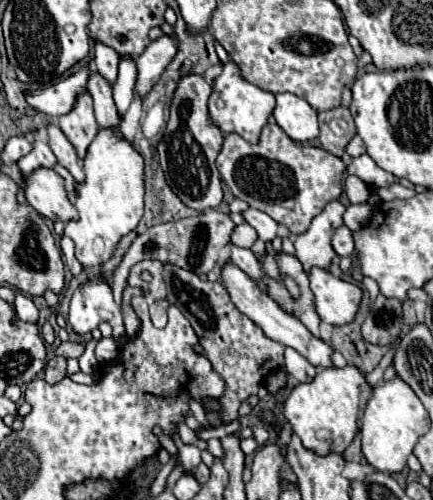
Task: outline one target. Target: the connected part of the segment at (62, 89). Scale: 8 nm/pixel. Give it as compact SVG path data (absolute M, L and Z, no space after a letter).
M83 68L77 74L71 74L67 78L59 78L57 82L53 82L51 86L47 86L41 92L29 94L27 102L37 108L39 112L59 118L67 112L71 112L71 108L75 106L75 96L79 96L79 92L87 90L87 76L91 76L91 68Z

